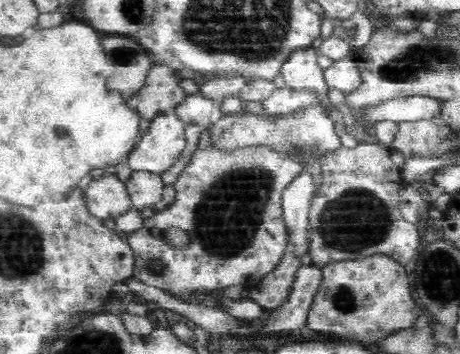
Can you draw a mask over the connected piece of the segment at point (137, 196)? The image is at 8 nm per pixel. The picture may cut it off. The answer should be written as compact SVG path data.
M134 172L125 184L134 209L138 211L152 207L163 198L165 184L159 174Z

